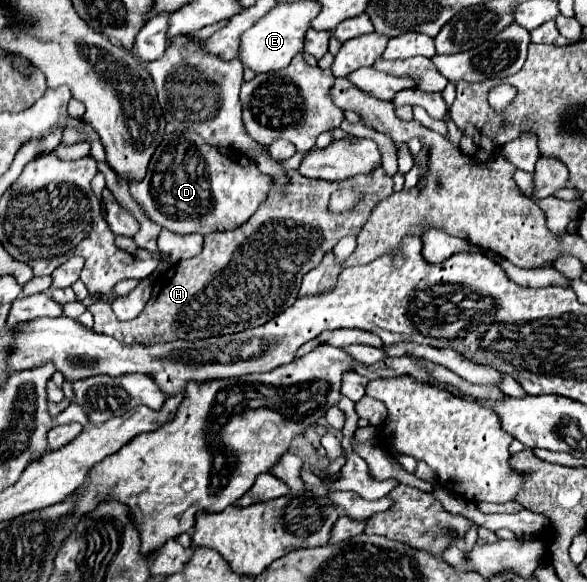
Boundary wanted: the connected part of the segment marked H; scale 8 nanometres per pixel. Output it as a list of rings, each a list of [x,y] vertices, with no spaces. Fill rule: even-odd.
[[[382,166],[340,182],[320,178],[310,180],[296,170],[288,170],[288,174],[292,184],[284,192],[272,188],[272,194],[268,194],[244,226],[206,234],[204,248],[196,258],[178,262],[166,274],[160,274],[154,280],[146,308],[134,320],[118,320],[110,302],[92,304],[90,312],[94,314],[94,330],[132,344],[172,342],[172,338],[208,338],[260,326],[292,306],[298,298],[304,274],[316,268],[340,238],[348,234],[356,236],[376,208],[376,202],[394,192],[392,176],[388,176]],[[344,186],[356,186],[366,196],[352,212],[330,214],[328,198],[334,190]]]

